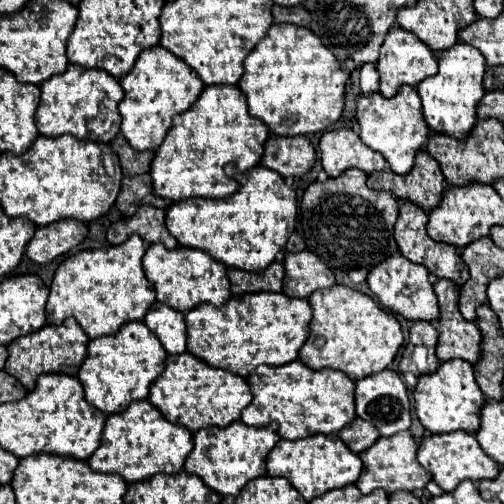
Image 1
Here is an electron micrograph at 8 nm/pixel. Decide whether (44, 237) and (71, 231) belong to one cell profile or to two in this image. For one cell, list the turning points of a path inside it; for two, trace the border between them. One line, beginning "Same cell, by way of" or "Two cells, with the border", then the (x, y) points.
Same cell, by way of (48, 230)

